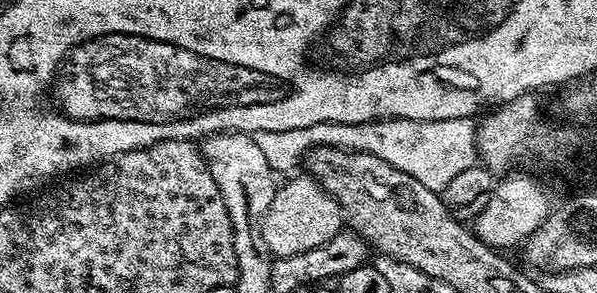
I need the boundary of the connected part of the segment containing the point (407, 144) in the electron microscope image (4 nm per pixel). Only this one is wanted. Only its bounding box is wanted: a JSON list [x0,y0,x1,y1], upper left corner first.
[252,117,477,192]

